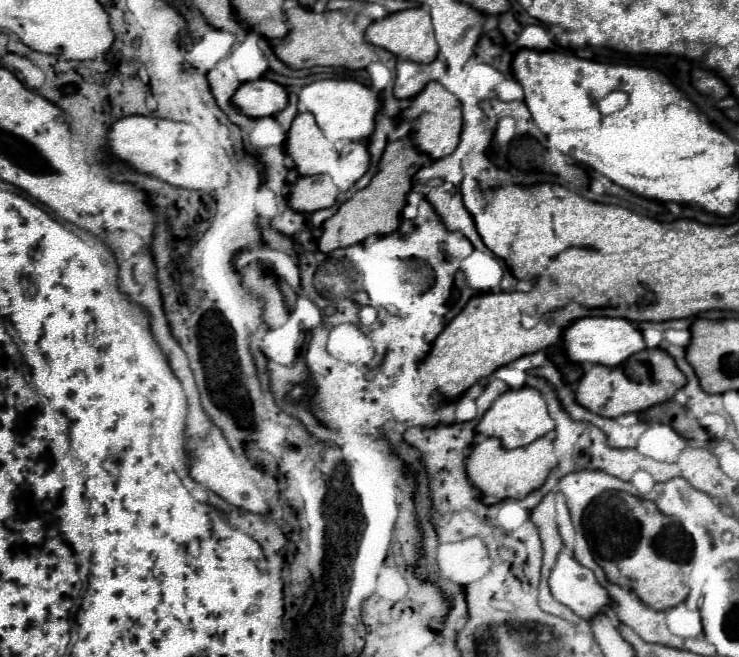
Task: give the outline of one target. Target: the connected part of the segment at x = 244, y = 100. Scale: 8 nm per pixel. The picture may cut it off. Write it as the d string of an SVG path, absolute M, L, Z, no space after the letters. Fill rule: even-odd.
M259 78L241 84L237 94L233 96L233 104L237 104L237 108L251 118L275 116L277 112L287 108L289 94L281 84L267 78Z

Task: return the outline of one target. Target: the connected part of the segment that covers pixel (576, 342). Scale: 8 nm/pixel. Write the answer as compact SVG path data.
M589 316L575 320L563 332L563 342L567 346L567 356L573 362L591 362L591 364L605 364L616 367L623 364L631 354L641 352L645 348L643 334L625 318L607 318L607 316Z

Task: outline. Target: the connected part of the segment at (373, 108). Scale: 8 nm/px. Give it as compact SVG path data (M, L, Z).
M317 80L299 92L299 112L311 112L329 140L367 140L381 106L379 94L355 80Z

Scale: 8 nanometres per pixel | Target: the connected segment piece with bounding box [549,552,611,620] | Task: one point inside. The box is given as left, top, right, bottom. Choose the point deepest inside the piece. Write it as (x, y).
(571, 584)

